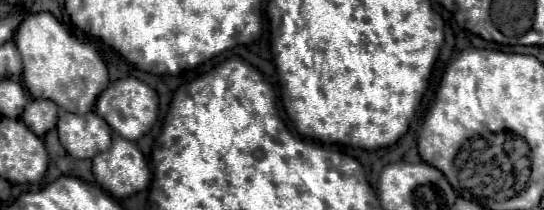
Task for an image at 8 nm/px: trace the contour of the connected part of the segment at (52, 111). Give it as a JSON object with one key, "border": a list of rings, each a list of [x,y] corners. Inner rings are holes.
{"border":[[[36,99],[36,101],[28,103],[22,113],[22,121],[38,137],[44,137],[46,131],[50,131],[56,125],[56,117],[58,117],[58,105],[54,101],[46,101],[46,99]]]}

